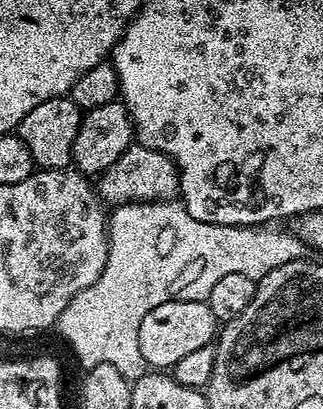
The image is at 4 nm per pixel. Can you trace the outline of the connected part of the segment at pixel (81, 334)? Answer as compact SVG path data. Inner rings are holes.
M179 201L171 202L127 202L124 206L111 211L108 223L108 255L106 268L102 276L90 288L78 292L57 320L55 329L72 345L76 358L84 368L98 364L114 364L122 376L129 380L142 377L149 369L142 352L138 352L138 324L150 308L174 300L202 302L210 296L210 288L222 280L222 276L231 276L234 272L259 280L266 272L282 268L294 260L305 257L306 247L301 238L291 229L272 230L271 225L258 226L207 226L205 222L194 220L188 209Z

